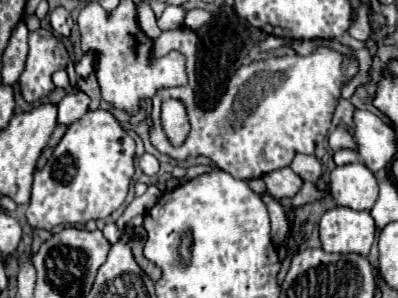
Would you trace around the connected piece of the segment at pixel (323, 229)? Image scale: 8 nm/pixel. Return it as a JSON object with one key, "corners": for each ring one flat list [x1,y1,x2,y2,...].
{"corners":[[332,208,320,220,320,240,326,252,356,252,368,256,376,236,370,212]]}

